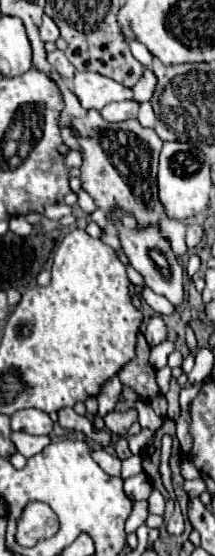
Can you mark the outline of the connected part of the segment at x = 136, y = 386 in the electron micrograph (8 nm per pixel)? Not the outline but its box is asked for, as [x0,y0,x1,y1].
[118,333,160,401]

